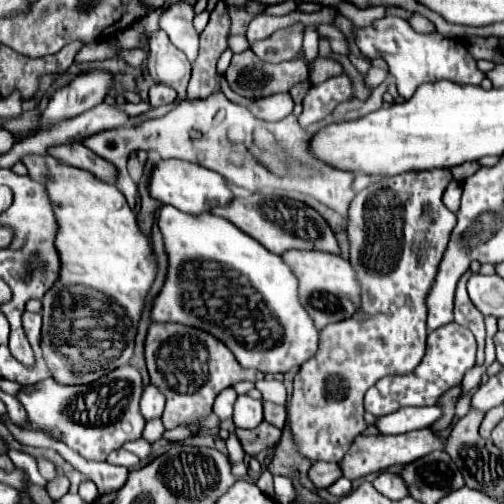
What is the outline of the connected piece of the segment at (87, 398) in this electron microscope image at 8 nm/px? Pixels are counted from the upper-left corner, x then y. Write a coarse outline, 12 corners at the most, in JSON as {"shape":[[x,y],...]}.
{"shape":[[126,364],[90,384],[46,378],[16,396],[30,428],[106,460],[142,436]]}

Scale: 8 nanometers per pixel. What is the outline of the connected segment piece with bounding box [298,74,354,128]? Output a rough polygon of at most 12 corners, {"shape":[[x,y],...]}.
{"shape":[[348,74],[312,84],[298,124],[308,128],[354,98]]}

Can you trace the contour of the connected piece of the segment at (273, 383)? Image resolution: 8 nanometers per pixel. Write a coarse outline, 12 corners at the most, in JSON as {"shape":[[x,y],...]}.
{"shape":[[264,378],[256,382],[264,400],[286,404],[282,380]]}

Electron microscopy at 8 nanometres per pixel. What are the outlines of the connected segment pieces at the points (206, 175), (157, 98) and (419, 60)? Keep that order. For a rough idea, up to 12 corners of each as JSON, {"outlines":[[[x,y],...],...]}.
{"outlines":[[[156,162],[150,192],[200,216],[234,200],[200,164]],[[164,84],[150,86],[150,104],[170,104],[176,92]],[[386,16],[356,28],[402,98],[424,82],[482,82],[456,38]]]}

